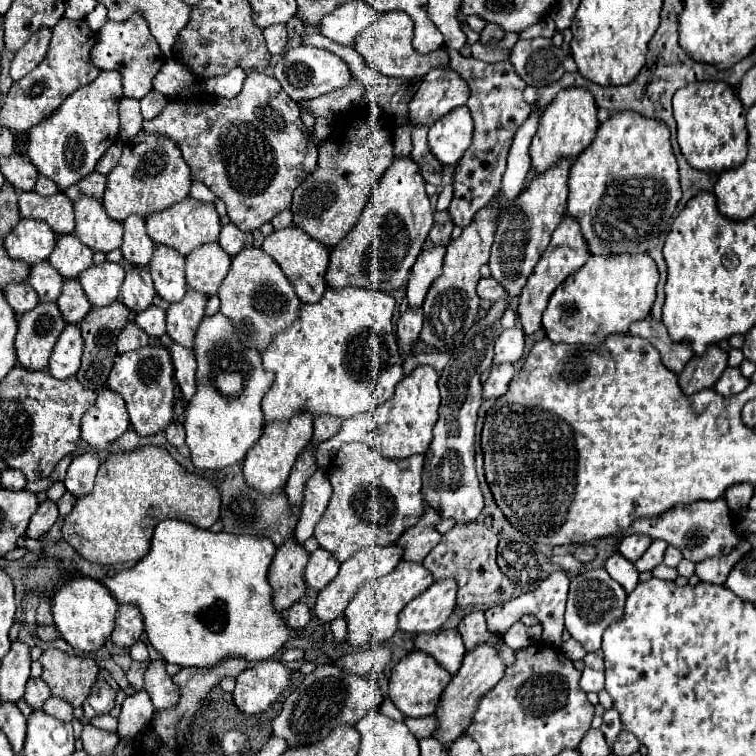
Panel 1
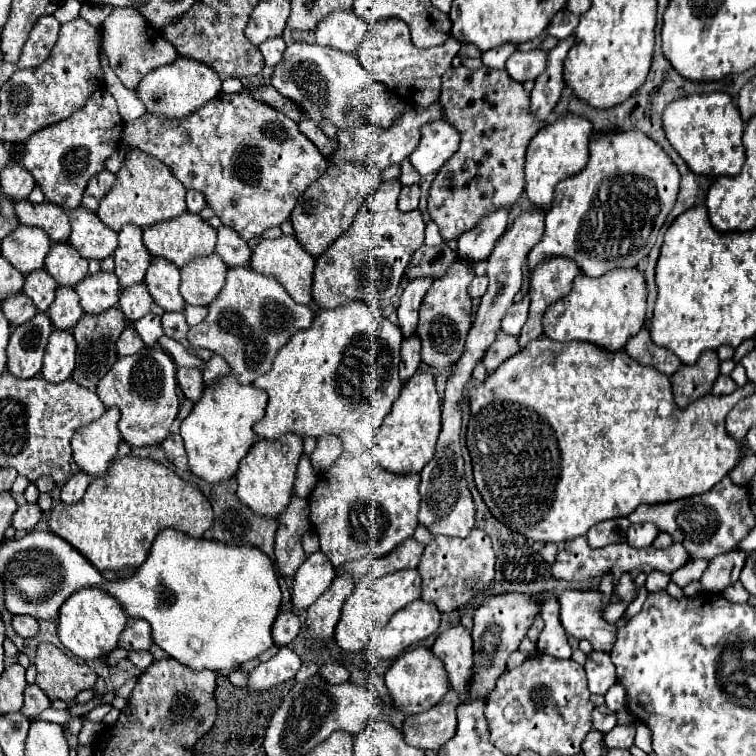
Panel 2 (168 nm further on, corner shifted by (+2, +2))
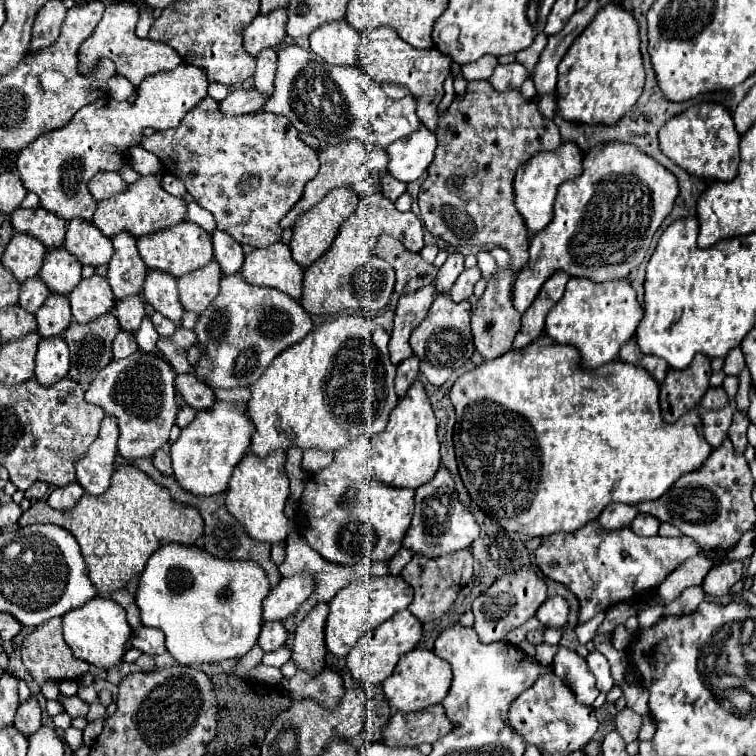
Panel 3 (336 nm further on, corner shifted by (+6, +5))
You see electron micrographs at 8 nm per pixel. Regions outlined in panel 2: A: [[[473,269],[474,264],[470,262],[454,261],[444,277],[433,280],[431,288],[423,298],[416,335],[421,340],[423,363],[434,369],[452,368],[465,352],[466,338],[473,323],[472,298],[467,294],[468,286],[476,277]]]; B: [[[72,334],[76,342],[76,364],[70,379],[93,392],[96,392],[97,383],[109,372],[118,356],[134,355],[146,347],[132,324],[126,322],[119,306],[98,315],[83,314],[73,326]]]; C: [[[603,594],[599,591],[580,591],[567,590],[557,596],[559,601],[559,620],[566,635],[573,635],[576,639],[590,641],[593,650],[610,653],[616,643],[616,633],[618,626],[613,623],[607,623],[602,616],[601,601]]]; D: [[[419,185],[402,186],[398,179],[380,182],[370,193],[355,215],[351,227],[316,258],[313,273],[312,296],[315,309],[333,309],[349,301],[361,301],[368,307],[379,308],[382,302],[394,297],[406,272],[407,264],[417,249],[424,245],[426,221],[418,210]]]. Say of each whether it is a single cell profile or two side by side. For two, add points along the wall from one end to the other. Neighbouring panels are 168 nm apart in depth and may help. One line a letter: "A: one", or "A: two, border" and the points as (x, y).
A: one
B: two, border (127, 323), (115, 341), (115, 349), (118, 355)
C: one
D: two, border (402, 186), (398, 194), (397, 206), (402, 211), (417, 210)

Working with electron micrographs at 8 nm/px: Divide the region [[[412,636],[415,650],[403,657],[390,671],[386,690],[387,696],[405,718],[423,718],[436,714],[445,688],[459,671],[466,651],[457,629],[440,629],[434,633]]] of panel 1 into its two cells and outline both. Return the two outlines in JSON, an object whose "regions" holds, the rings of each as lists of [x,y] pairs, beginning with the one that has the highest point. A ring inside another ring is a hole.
{"regions":[[[[440,629],[434,633],[412,635],[415,650],[435,658],[451,676],[455,676],[466,654],[464,642],[457,629]]],[[[414,650],[403,657],[390,672],[386,687],[387,696],[405,718],[423,718],[436,714],[437,707],[452,676],[435,658],[423,651]]]]}

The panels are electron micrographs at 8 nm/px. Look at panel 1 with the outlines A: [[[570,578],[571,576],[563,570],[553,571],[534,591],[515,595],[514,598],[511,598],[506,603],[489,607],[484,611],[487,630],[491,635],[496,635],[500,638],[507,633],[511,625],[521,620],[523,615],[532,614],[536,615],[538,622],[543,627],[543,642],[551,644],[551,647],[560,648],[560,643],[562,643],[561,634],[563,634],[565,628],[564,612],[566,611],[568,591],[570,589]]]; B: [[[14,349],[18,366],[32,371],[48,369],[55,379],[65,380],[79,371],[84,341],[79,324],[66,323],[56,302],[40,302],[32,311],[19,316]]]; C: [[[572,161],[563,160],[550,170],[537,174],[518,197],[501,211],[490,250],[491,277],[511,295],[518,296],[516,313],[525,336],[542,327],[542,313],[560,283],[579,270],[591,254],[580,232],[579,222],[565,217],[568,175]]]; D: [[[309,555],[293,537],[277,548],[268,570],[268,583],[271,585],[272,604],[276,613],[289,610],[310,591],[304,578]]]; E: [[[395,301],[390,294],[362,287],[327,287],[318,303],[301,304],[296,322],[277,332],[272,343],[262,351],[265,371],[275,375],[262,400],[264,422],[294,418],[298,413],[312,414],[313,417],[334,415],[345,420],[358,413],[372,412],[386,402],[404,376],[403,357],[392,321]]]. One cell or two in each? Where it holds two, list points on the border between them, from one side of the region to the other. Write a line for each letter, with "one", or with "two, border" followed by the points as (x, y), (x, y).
A: one
B: two, border (67, 323), (53, 345), (48, 357), (47, 368)
C: two, border (564, 216), (554, 229), (548, 244), (539, 255), (518, 296)
D: one
E: one

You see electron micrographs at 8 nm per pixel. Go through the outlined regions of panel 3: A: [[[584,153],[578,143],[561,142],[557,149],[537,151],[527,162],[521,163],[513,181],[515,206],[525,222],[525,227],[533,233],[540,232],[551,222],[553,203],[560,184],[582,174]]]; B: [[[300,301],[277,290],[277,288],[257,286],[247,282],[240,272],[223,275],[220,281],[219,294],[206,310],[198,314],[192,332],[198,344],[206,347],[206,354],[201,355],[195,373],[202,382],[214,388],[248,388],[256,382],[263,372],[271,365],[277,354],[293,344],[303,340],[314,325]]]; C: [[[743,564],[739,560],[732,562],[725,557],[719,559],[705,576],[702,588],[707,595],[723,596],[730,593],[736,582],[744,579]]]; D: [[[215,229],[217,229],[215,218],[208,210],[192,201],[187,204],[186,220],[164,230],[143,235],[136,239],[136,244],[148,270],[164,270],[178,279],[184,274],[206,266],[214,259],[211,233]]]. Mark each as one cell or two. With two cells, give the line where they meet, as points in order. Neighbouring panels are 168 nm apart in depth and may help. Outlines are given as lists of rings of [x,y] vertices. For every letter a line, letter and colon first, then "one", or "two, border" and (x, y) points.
A: one
B: one
C: one
D: two, border (186, 220), (198, 223), (210, 233)

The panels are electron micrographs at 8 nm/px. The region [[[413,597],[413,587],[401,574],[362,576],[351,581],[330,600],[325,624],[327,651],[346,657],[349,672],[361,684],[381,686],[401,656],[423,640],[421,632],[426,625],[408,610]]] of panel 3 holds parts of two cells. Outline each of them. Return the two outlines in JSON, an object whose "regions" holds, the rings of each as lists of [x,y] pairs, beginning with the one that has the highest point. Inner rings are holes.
{"regions":[[[[401,574],[393,576],[362,576],[345,585],[329,603],[329,614],[325,624],[327,651],[347,657],[353,646],[364,634],[389,620],[393,614],[406,610],[414,597],[414,590]]],[[[410,610],[396,612],[389,620],[371,630],[368,634],[364,634],[353,646],[346,657],[349,672],[361,684],[381,686],[384,680],[395,671],[395,665],[397,665],[401,656],[413,650],[418,642],[423,640],[421,637],[423,628],[426,628],[426,625],[413,616]]]]}

